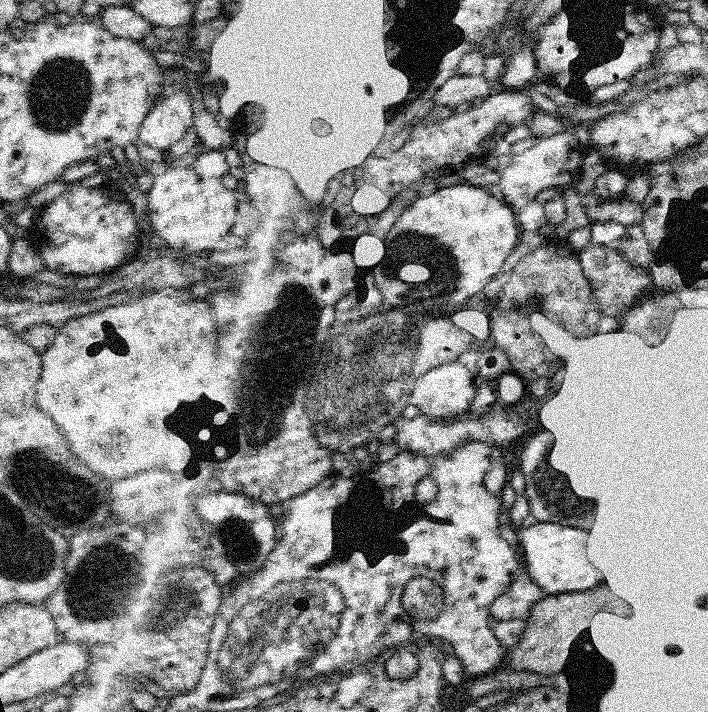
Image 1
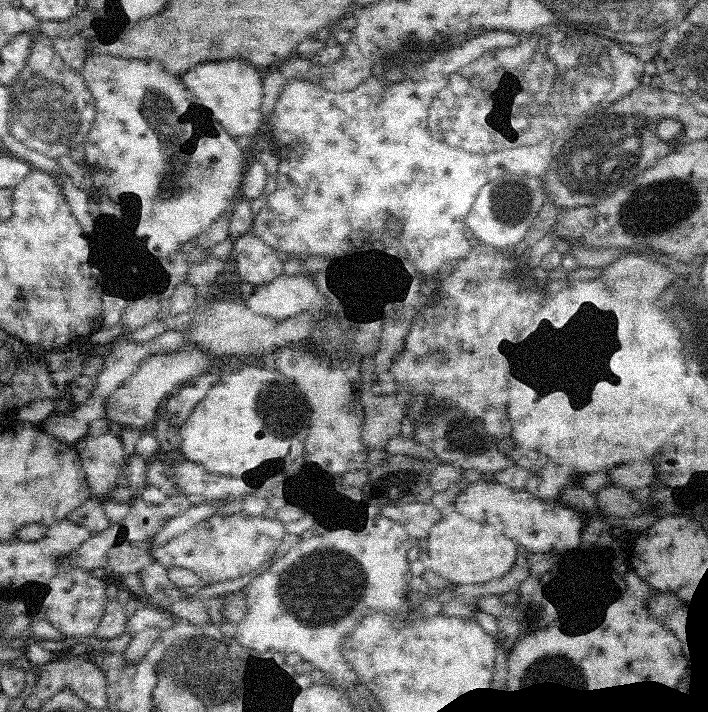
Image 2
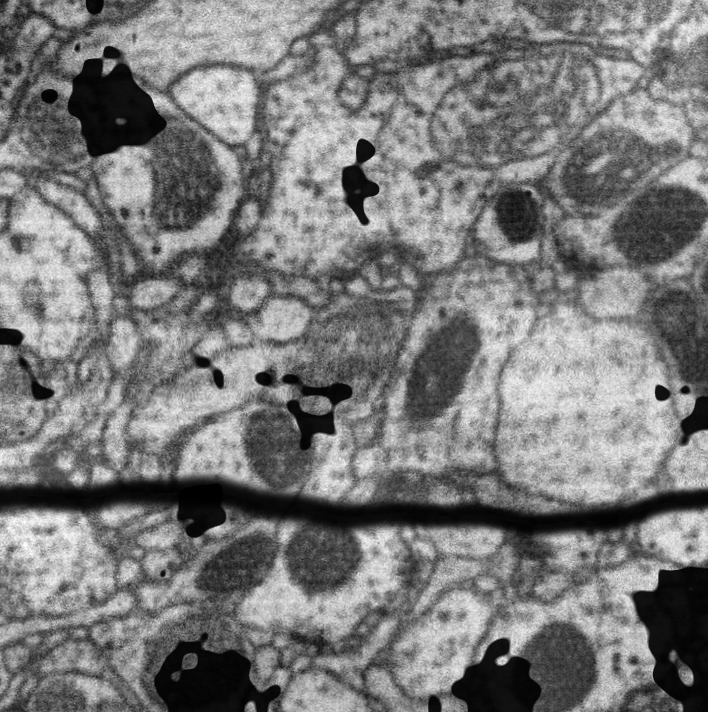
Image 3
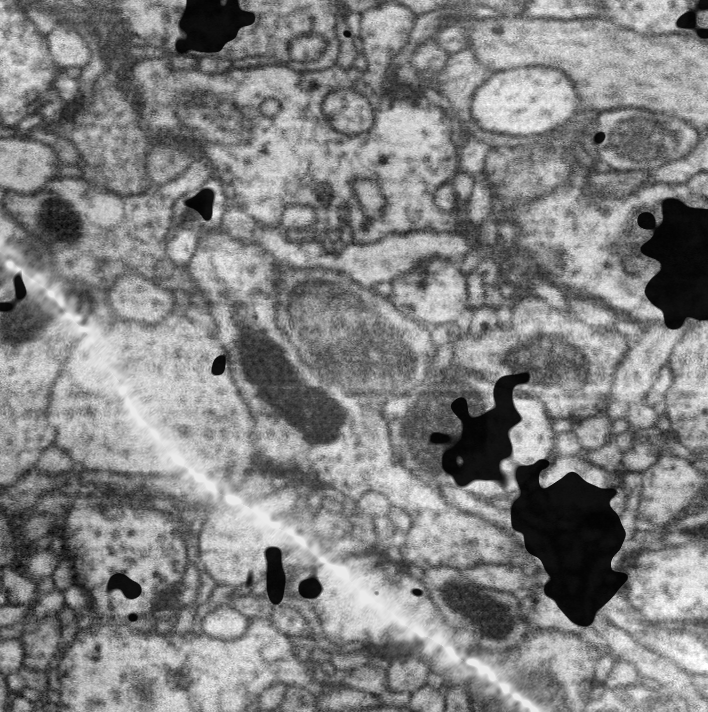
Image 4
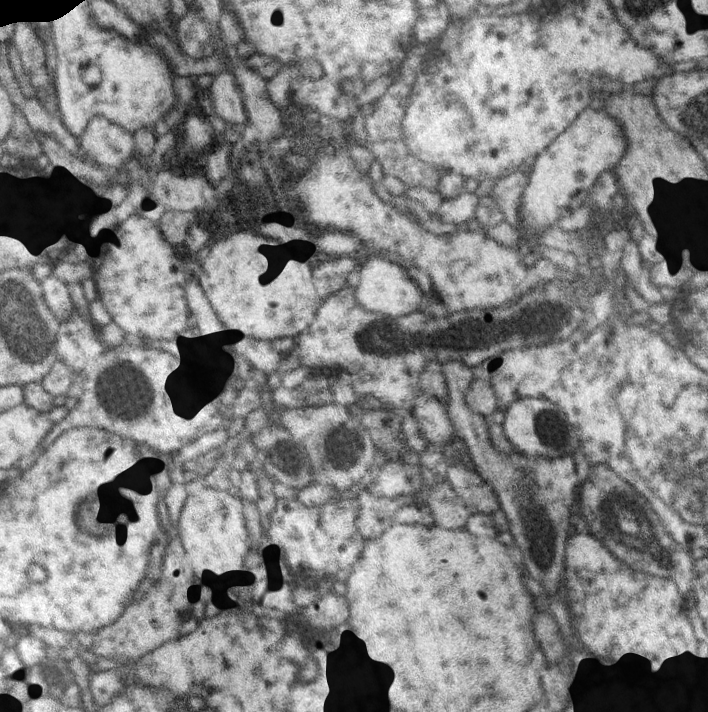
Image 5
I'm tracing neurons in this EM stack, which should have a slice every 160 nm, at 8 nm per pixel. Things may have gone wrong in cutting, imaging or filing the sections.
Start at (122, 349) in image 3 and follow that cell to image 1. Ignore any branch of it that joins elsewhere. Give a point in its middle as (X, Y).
(616, 284)

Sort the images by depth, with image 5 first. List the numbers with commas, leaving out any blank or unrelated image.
5, 2, 3, 1, 4

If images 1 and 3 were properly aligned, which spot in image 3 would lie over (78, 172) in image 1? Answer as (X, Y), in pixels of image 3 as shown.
(561, 589)

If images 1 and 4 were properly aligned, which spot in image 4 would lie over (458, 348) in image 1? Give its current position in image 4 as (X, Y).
(458, 335)

